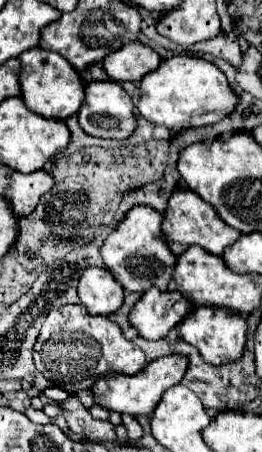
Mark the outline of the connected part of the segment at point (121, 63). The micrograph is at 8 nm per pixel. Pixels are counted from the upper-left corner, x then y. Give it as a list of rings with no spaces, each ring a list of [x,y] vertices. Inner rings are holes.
[[[135,41],[129,43],[107,57],[103,57],[103,69],[113,81],[141,81],[143,75],[159,67],[161,57],[147,45]]]

